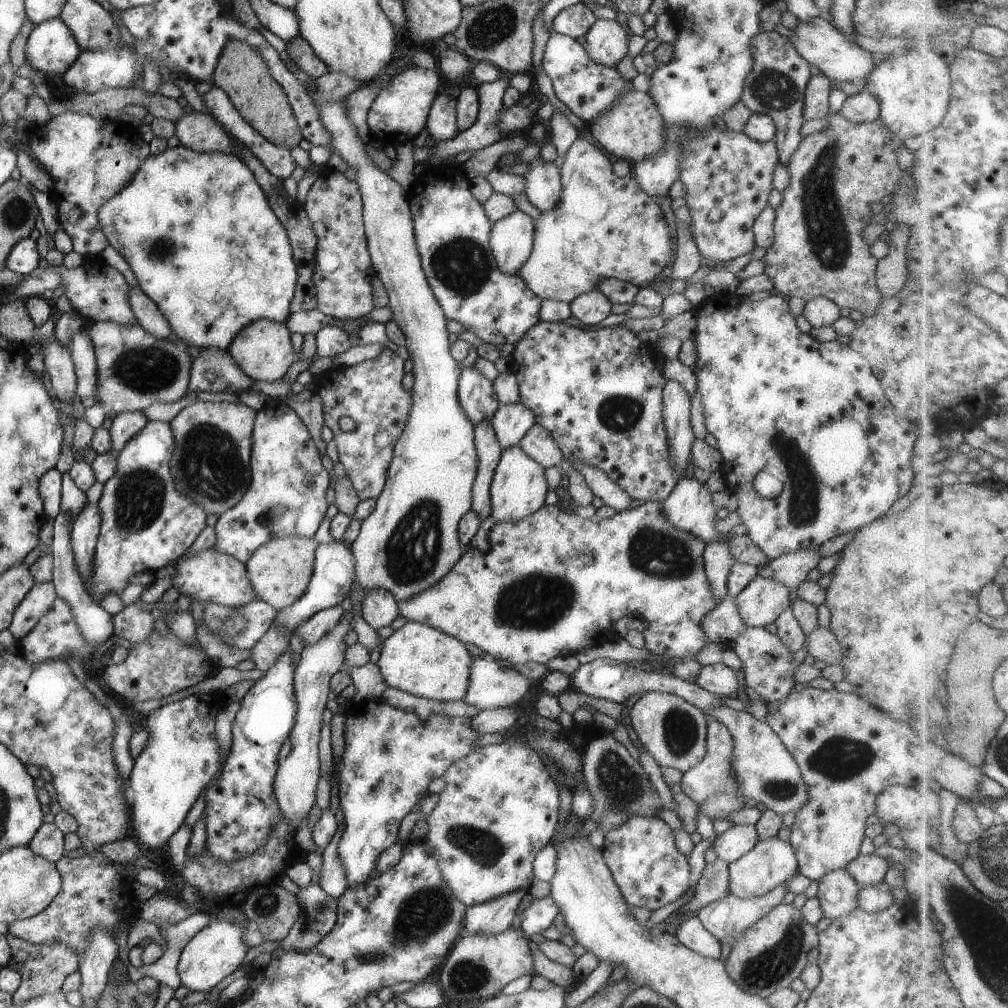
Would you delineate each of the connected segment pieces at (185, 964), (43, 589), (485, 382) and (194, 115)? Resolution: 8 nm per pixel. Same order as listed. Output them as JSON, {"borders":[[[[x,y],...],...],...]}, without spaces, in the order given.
{"borders":[[[[211,915],[207,924],[185,943],[180,952],[176,966],[180,986],[186,986],[192,992],[207,990],[231,974],[240,966],[241,961],[245,958],[245,952],[249,949],[241,939],[241,935],[249,926],[251,926],[249,921],[244,925]]],[[[52,581],[33,583],[23,600],[15,607],[7,630],[17,641],[47,612],[56,597]]],[[[472,366],[460,371],[456,389],[463,412],[475,426],[481,421],[490,422],[500,404],[494,396],[492,382],[473,370]]],[[[186,109],[174,123],[174,135],[182,147],[200,153],[235,152],[228,134],[207,113]]]]}

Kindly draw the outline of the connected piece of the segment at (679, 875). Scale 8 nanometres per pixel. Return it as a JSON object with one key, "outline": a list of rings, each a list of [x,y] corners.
{"outline":[[[633,815],[623,824],[606,830],[600,851],[617,888],[630,908],[637,906],[652,912],[665,904],[675,902],[690,886],[687,858],[675,847],[672,830],[655,815]]]}

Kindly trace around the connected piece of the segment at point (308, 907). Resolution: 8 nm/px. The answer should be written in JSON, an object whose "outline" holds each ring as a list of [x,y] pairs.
{"outline":[[[311,882],[304,888],[299,887],[296,897],[300,906],[299,916],[277,949],[303,952],[319,942],[335,924],[336,900]]]}

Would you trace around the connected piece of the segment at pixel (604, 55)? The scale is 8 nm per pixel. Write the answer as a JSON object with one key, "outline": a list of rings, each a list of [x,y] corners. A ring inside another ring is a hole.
{"outline":[[[596,19],[581,38],[585,52],[599,64],[615,67],[627,52],[627,35],[615,19]]]}

